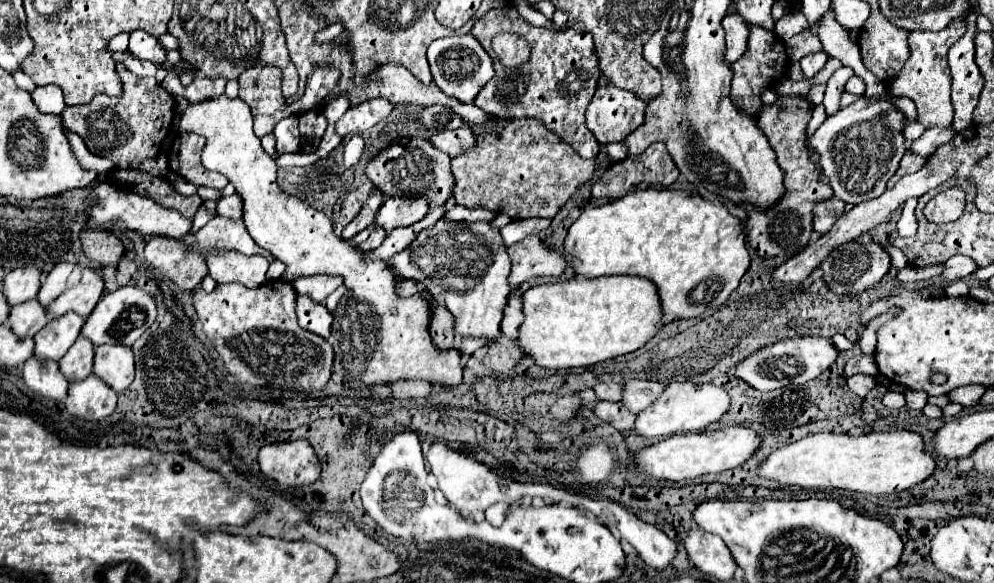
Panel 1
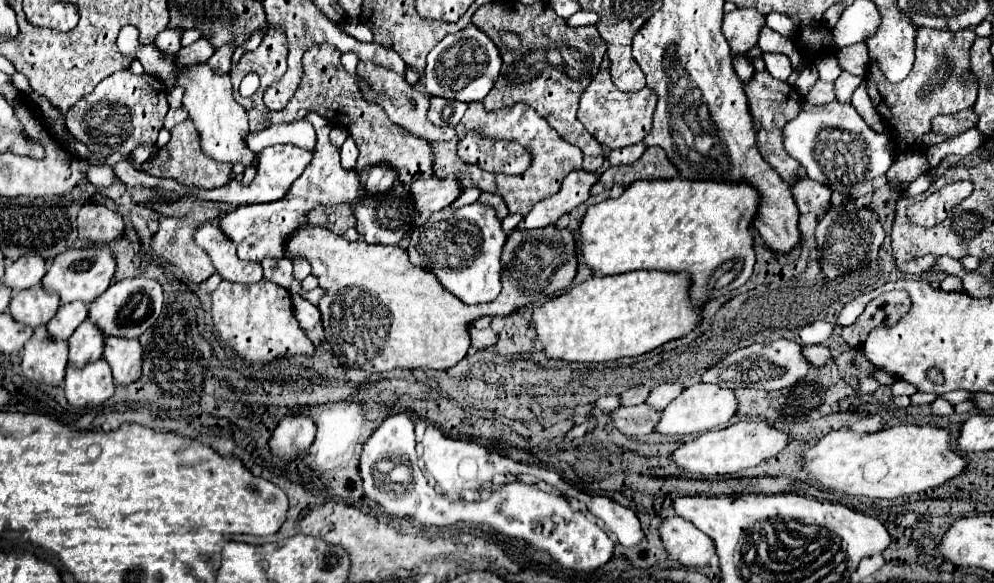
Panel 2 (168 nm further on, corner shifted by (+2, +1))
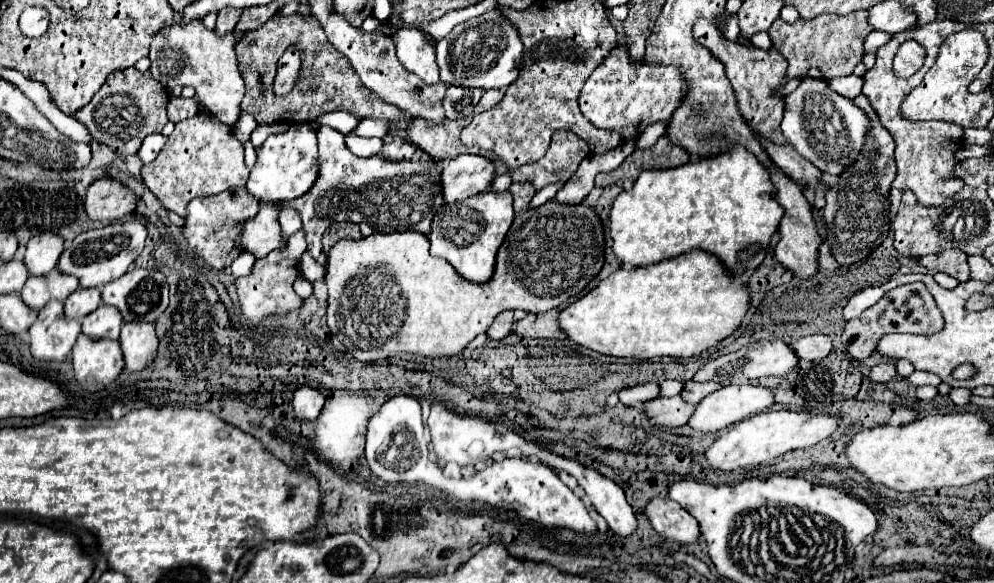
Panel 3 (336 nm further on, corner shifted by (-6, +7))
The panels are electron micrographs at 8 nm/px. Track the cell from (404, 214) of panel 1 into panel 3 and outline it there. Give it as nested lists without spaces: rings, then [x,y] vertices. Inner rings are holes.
[[[463,154],[443,164],[445,202],[465,200],[489,190],[495,180],[495,164],[485,156]]]

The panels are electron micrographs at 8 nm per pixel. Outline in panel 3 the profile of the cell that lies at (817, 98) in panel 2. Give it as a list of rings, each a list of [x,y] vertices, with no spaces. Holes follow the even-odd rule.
[[[841,76],[841,78],[833,78],[829,80],[829,88],[833,88],[837,94],[853,100],[855,96],[861,94],[861,86],[863,86],[863,78],[859,76]]]

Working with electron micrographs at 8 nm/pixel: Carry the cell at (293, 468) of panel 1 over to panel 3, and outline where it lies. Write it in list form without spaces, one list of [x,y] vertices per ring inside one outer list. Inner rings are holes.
[[[307,384],[297,388],[293,394],[293,408],[295,408],[297,418],[315,420],[323,410],[323,402],[325,402],[323,394],[317,388],[307,386]]]

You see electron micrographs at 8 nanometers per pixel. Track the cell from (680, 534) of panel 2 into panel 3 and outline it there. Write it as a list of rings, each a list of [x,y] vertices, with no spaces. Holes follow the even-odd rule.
[[[669,498],[649,500],[645,504],[643,512],[649,518],[649,522],[657,534],[661,534],[663,538],[673,540],[681,546],[697,542],[697,538],[701,534],[697,528],[697,520],[693,520],[693,516],[685,508],[681,508],[677,502],[669,500]]]

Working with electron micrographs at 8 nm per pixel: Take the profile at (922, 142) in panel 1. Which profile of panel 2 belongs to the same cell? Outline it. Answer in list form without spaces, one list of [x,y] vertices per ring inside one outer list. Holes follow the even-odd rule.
[[[961,110],[957,114],[949,114],[949,116],[937,116],[931,122],[931,130],[935,134],[943,134],[945,138],[957,138],[959,134],[963,134],[965,130],[973,128],[977,124],[977,116],[973,114],[973,110]]]

